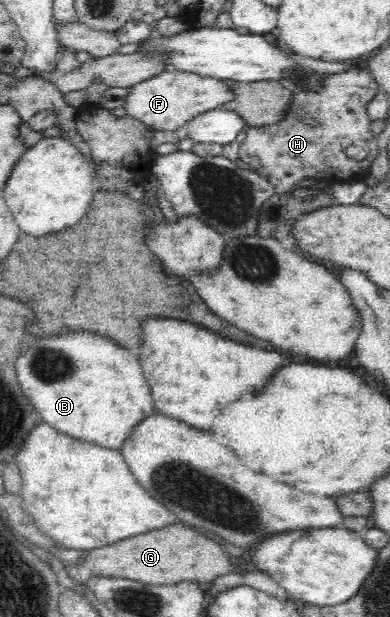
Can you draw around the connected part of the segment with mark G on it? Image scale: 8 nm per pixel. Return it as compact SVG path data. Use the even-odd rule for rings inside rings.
M169 525L149 535L139 535L99 549L92 549L84 559L91 576L121 577L138 581L147 585L175 585L177 581L193 581L193 583L209 583L221 575L233 571L233 563L229 555L221 549L219 543L207 539L205 535L185 527L185 525Z

